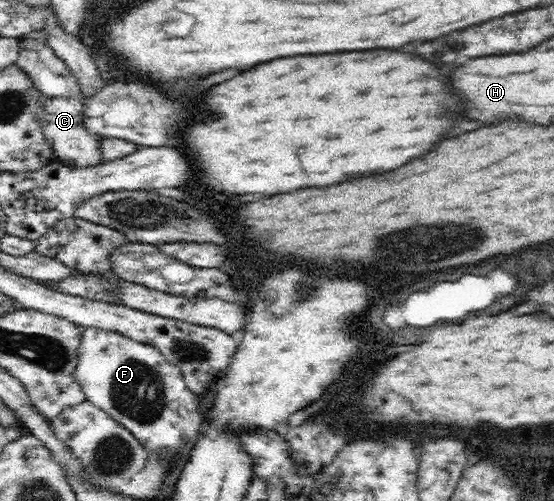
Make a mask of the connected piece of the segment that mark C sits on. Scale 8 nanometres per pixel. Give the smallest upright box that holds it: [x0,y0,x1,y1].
[17,37,105,169]

